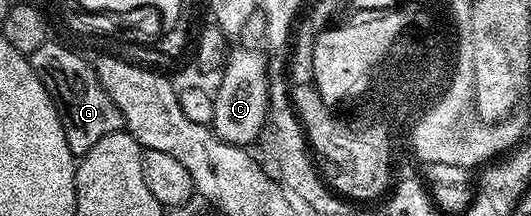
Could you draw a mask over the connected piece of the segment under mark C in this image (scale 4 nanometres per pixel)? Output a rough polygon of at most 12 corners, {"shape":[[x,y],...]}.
{"shape":[[232,48],[210,128],[250,146],[268,123],[267,61]]}

